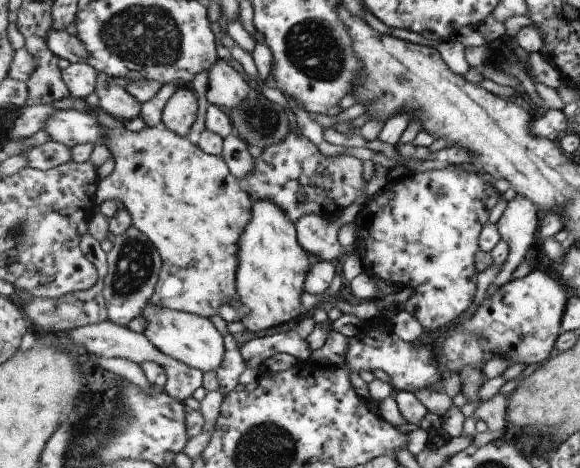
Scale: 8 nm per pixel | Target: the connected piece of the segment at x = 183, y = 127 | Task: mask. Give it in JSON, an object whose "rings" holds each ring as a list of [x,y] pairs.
{"rings":[[[182,85],[165,106],[163,120],[177,134],[195,138],[190,133],[190,128],[198,120],[198,110],[200,110],[198,94],[191,86]]]}

